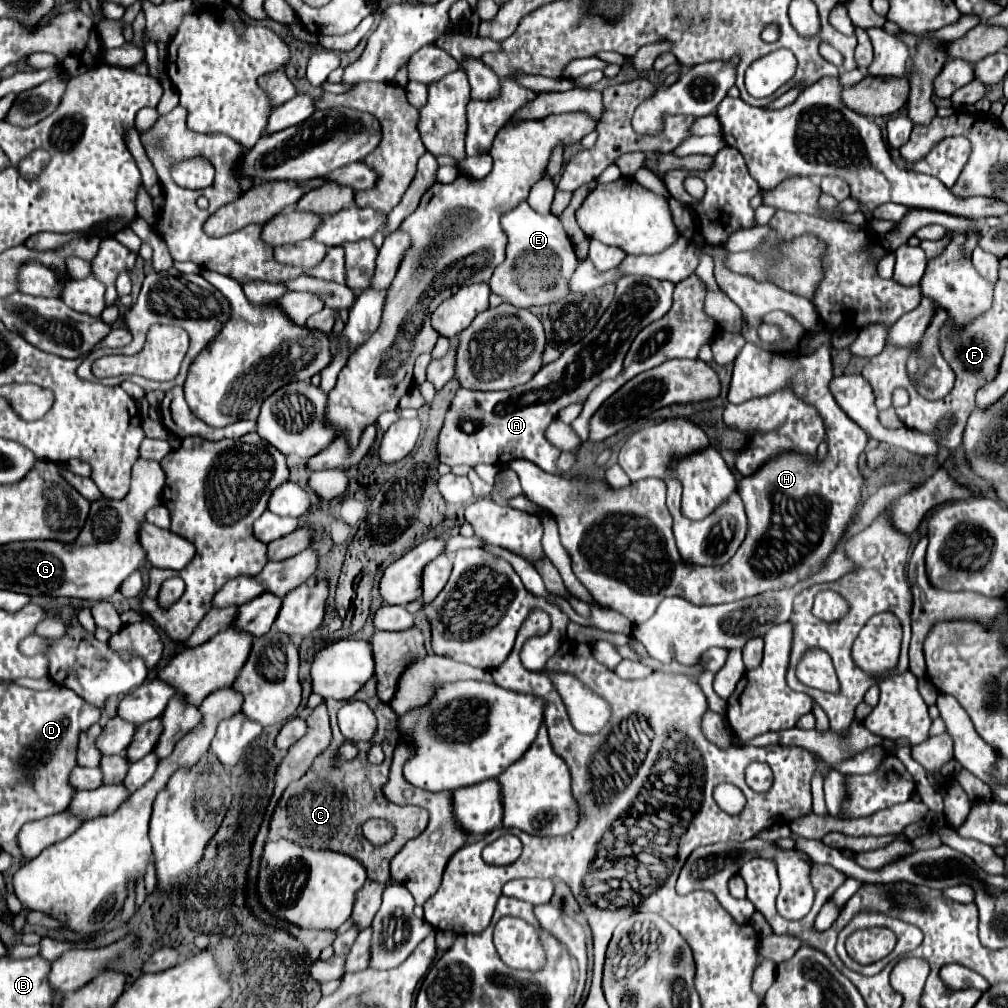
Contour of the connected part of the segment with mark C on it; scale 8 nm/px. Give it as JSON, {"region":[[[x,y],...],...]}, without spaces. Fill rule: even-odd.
{"region":[[[370,678],[366,682],[366,686],[356,694],[358,700],[366,702],[376,718],[378,718],[378,730],[374,734],[372,744],[380,744],[384,748],[384,762],[380,766],[372,766],[366,760],[366,752],[372,744],[368,742],[358,742],[358,756],[350,762],[344,762],[338,770],[330,770],[330,760],[334,756],[334,750],[344,742],[344,736],[338,730],[336,724],[336,712],[338,712],[338,700],[326,700],[328,706],[328,714],[330,714],[330,724],[332,724],[332,742],[330,742],[330,750],[326,750],[326,754],[322,754],[318,760],[312,762],[310,770],[306,776],[302,776],[300,780],[292,782],[282,798],[278,800],[272,818],[270,818],[270,830],[268,830],[268,840],[280,840],[280,838],[288,838],[292,842],[298,842],[300,846],[314,846],[314,850],[338,850],[338,852],[346,852],[352,858],[358,858],[362,864],[366,864],[368,870],[368,878],[376,880],[376,882],[384,882],[388,878],[388,864],[392,860],[392,856],[410,840],[416,838],[418,834],[422,834],[422,830],[428,824],[428,812],[424,808],[418,806],[396,806],[390,804],[384,794],[382,794],[382,786],[388,780],[388,770],[392,764],[392,754],[396,748],[396,740],[398,740],[398,726],[396,720],[398,716],[394,714],[394,710],[380,702],[376,696],[376,680]],[[368,818],[386,818],[396,826],[396,836],[384,844],[384,846],[372,846],[364,836],[362,836],[362,824]]]}

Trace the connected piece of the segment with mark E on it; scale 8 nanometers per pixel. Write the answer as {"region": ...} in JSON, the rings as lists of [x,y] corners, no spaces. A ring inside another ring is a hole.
{"region":[[[520,202],[502,216],[500,226],[508,236],[506,260],[494,270],[488,282],[490,290],[518,308],[554,304],[566,298],[570,292],[568,282],[578,268],[578,258],[560,220],[552,214],[538,214],[528,202]]]}

